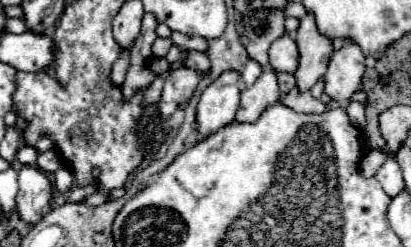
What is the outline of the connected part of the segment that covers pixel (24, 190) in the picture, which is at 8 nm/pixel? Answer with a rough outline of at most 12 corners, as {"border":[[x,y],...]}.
{"border":[[21,166],[17,210],[37,224],[49,210],[47,172]]}

